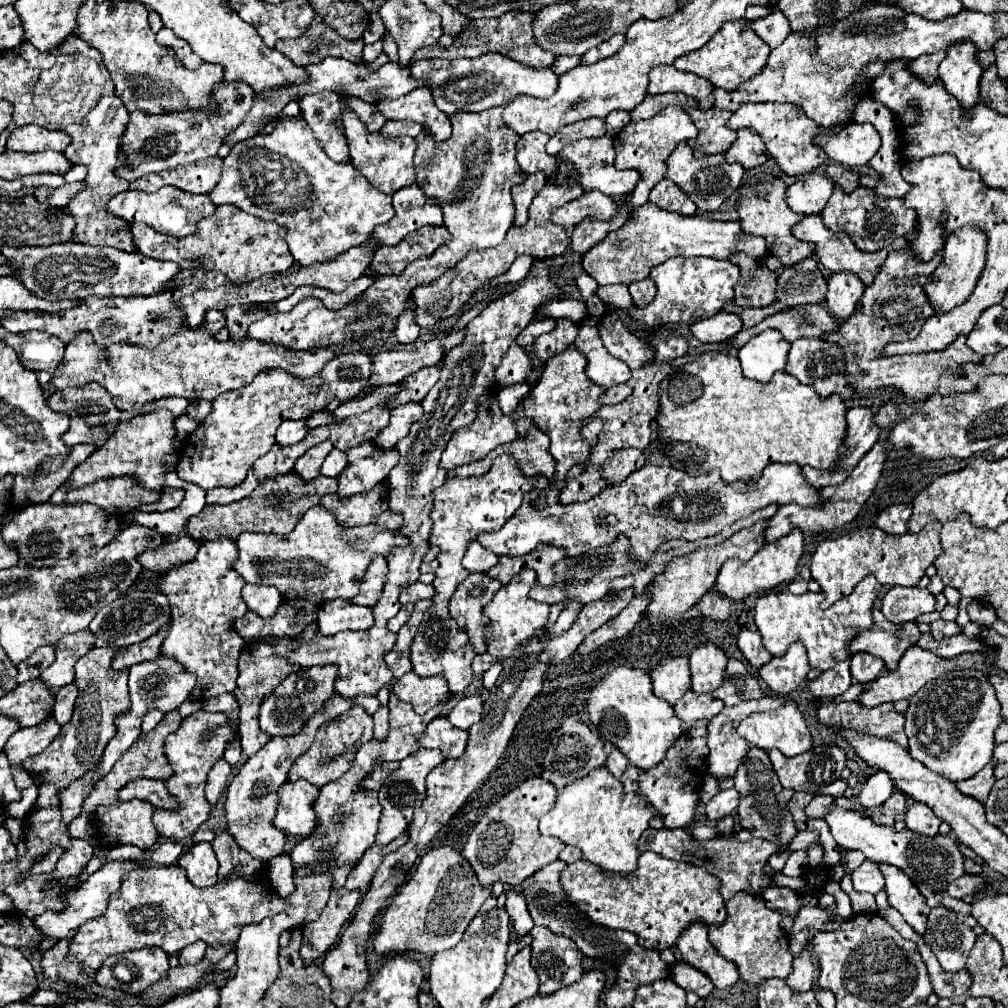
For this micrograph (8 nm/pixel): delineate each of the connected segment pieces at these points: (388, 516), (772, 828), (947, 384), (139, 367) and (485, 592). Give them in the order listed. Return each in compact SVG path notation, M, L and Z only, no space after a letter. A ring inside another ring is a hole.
M384 512L384 514L380 514L378 518L376 518L376 522L374 524L380 524L380 526L386 526L388 530L392 530L392 532L398 532L400 530L400 514L394 514L394 512Z
M750 748L744 762L740 764L734 776L736 790L740 792L740 806L738 806L738 820L744 830L756 830L756 838L764 838L768 842L776 842L780 846L788 846L792 838L798 834L792 814L788 812L788 800L792 798L792 790L780 786L776 772L770 764L770 758L760 748Z
M916 228L914 232L908 232L904 238L906 242L910 242L910 248L888 252L888 258L882 264L880 272L876 274L874 282L866 286L864 296L858 302L856 314L852 314L852 318L848 318L838 332L830 332L826 340L842 346L846 356L848 382L856 388L856 392L868 394L868 392L876 392L892 386L912 400L924 400L937 392L944 396L951 393L973 392L976 390L976 385L962 376L962 366L968 362L978 364L984 360L984 356L972 352L966 346L966 336L956 338L952 346L946 346L940 352L888 356L888 358L882 356L884 346L888 342L916 338L916 334L920 332L920 326L934 314L932 306L928 306L928 298L924 298L924 288L920 284L908 286L906 280L912 276L930 276L940 264L942 252L938 252L930 262L922 262L912 250L912 238L916 238ZM872 382L874 382L874 390L872 390Z
M196 328L180 330L178 334L166 338L154 350L132 344L112 344L108 348L102 348L94 344L92 334L80 332L66 346L66 364L64 368L58 368L54 372L52 384L56 390L64 390L84 388L86 384L96 382L104 390L108 390L118 410L140 410L148 402L170 396L180 396L188 400L214 400L228 390L242 388L244 384L252 382L256 374L272 368L280 368L296 378L312 378L324 368L326 362L330 362L340 352L340 346L328 346L316 352L294 352L284 346L268 346L266 342L256 342L252 338L246 338L242 342L216 342L212 334Z
M470 574L450 598L450 616L456 620L460 630L468 632L470 644L476 654L486 652L484 626L488 616L484 616L484 606L500 590L500 582L488 578L486 574Z

